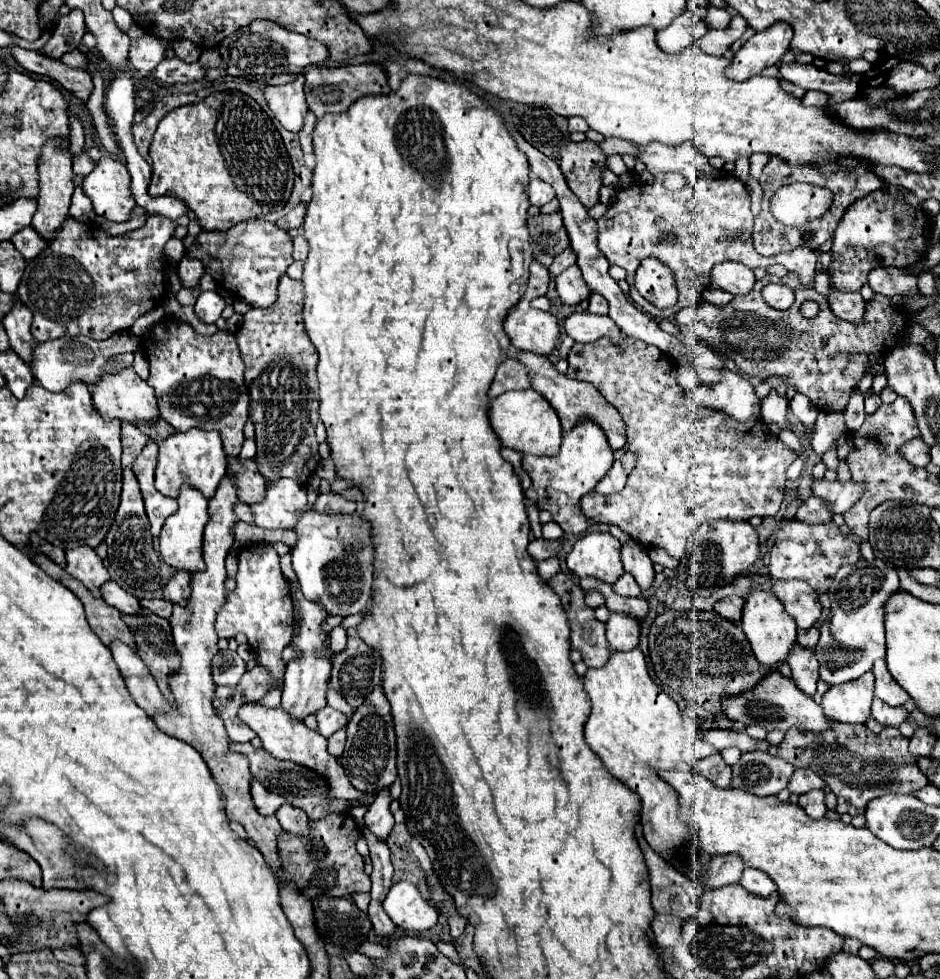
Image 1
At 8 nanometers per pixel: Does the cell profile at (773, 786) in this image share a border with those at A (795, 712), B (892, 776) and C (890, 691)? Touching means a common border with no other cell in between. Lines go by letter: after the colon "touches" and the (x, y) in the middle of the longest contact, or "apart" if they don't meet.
A: apart
B: touches (772, 755)
C: apart

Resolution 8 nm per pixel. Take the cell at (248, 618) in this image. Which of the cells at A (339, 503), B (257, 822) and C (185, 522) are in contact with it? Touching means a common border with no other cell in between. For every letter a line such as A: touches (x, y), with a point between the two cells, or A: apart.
A: apart
B: touches (217, 615)
C: apart

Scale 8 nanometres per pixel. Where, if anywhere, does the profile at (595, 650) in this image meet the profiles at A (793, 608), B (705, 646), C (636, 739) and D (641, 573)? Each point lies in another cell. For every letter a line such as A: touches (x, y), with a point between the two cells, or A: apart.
A: apart
B: apart
C: touches (602, 664)
D: apart

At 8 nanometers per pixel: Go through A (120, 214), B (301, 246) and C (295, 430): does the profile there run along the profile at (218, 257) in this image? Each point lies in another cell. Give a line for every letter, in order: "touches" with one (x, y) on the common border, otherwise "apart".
A: apart
B: touches (292, 250)
C: touches (276, 295)

